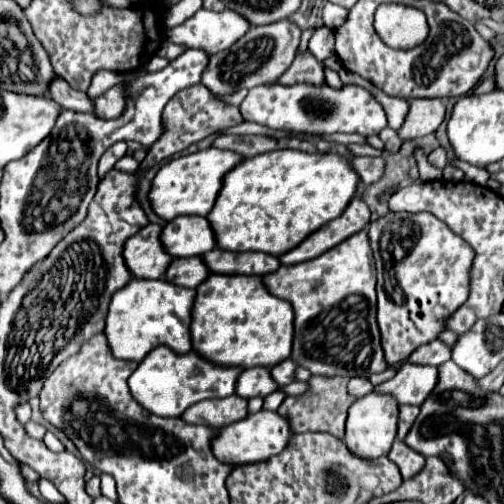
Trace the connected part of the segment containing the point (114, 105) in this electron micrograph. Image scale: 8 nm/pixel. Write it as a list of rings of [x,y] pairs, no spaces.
[[[123,84],[114,86],[106,92],[106,96],[93,98],[93,110],[99,118],[115,118],[123,112]]]

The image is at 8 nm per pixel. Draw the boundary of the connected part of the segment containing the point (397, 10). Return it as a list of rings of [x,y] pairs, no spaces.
[[[381,4],[375,12],[375,30],[389,48],[397,50],[411,50],[429,36],[423,12],[405,4]]]

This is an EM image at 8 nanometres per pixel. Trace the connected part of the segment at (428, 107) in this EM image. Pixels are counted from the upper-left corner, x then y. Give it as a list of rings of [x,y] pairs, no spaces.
[[[437,98],[411,100],[411,110],[403,128],[399,130],[399,136],[401,140],[415,140],[419,136],[435,132],[443,120],[445,120],[445,106]]]

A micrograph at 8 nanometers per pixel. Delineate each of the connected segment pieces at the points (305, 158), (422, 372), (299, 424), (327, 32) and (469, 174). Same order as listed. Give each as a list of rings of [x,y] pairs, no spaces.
[[[275,150],[265,152],[255,158],[247,158],[231,176],[227,176],[227,184],[223,184],[223,192],[219,192],[219,200],[215,208],[209,212],[207,220],[213,226],[217,246],[223,250],[247,252],[257,250],[273,256],[281,256],[301,244],[309,234],[325,226],[327,222],[339,218],[351,198],[357,192],[359,174],[351,168],[349,158],[327,152],[327,154],[307,154],[301,150]]]
[[[405,362],[395,378],[387,380],[381,386],[375,386],[375,392],[391,392],[399,404],[421,406],[427,396],[435,390],[437,384],[437,366],[419,366]]]
[[[311,376],[311,390],[303,396],[289,396],[283,400],[277,412],[289,418],[293,432],[329,432],[337,438],[343,438],[347,410],[355,402],[355,398],[347,392],[347,382],[347,376]]]
[[[324,25],[318,27],[313,36],[311,36],[311,40],[309,40],[309,50],[311,50],[311,52],[315,54],[315,58],[321,60],[321,62],[323,62],[325,58],[329,58],[329,56],[335,54],[333,46],[335,46],[334,31]]]
[[[453,160],[453,162],[449,162],[449,164],[455,166],[455,168],[461,168],[461,170],[465,172],[465,180],[467,180],[467,182],[487,184],[487,180],[489,180],[489,172],[483,170],[483,168],[475,168],[475,166],[471,166],[471,164],[467,164],[467,162],[461,162],[461,160]]]

